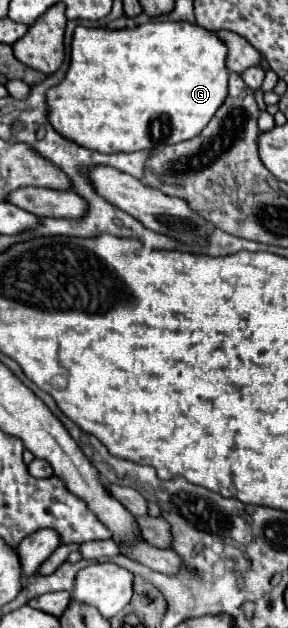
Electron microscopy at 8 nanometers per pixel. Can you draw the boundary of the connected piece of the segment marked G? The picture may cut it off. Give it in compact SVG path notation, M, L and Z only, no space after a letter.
M149 21L137 27L125 27L125 29L87 29L77 27L73 35L73 55L71 55L71 67L57 87L53 87L47 93L49 101L49 121L51 125L63 133L63 137L85 145L87 149L101 151L101 153L115 153L115 151L141 151L141 149L161 149L161 145L173 145L185 139L195 137L201 133L201 129L209 123L209 119L215 115L215 111L221 107L221 103L227 99L229 89L229 69L227 69L227 45L221 41L221 37L215 31L209 31L197 23L185 23L185 21Z

